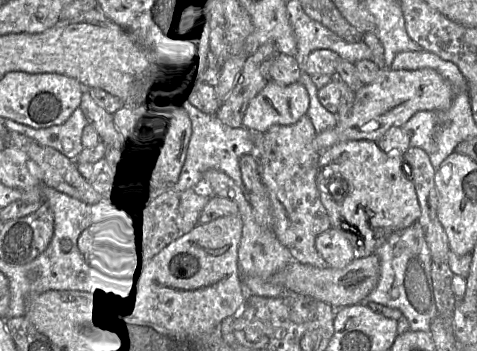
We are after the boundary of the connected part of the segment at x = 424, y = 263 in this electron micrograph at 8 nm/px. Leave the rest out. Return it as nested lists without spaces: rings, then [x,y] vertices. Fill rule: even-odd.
[[[416,222],[392,233],[374,254],[380,261],[379,281],[360,303],[367,305],[373,301],[399,309],[409,322],[409,330],[430,332],[431,322],[438,312],[431,276],[433,260],[422,226]]]

